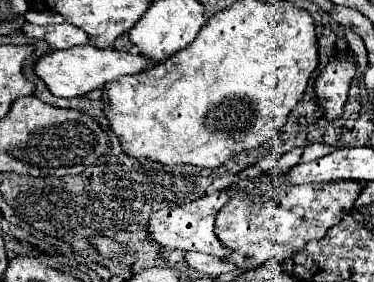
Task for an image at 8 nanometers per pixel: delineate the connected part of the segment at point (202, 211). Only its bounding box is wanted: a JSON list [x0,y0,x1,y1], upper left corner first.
[148,190,230,258]

